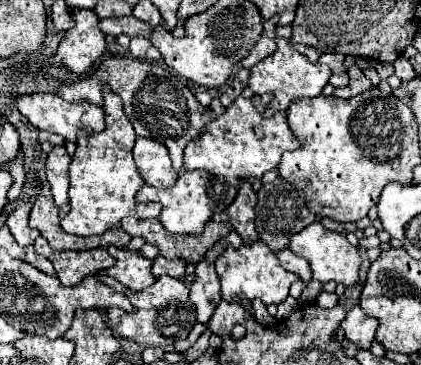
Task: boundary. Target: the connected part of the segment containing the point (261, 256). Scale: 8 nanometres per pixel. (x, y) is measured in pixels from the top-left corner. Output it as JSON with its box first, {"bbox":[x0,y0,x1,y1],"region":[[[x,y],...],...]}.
{"bbox":[215,241,299,305],"region":[[[257,241],[253,245],[241,245],[239,249],[233,249],[231,245],[217,257],[215,261],[215,271],[219,275],[221,283],[221,299],[227,303],[237,303],[237,301],[253,301],[261,299],[265,305],[279,305],[287,299],[289,287],[293,281],[299,281],[299,277],[287,269],[281,267],[277,255],[263,243]]]}

